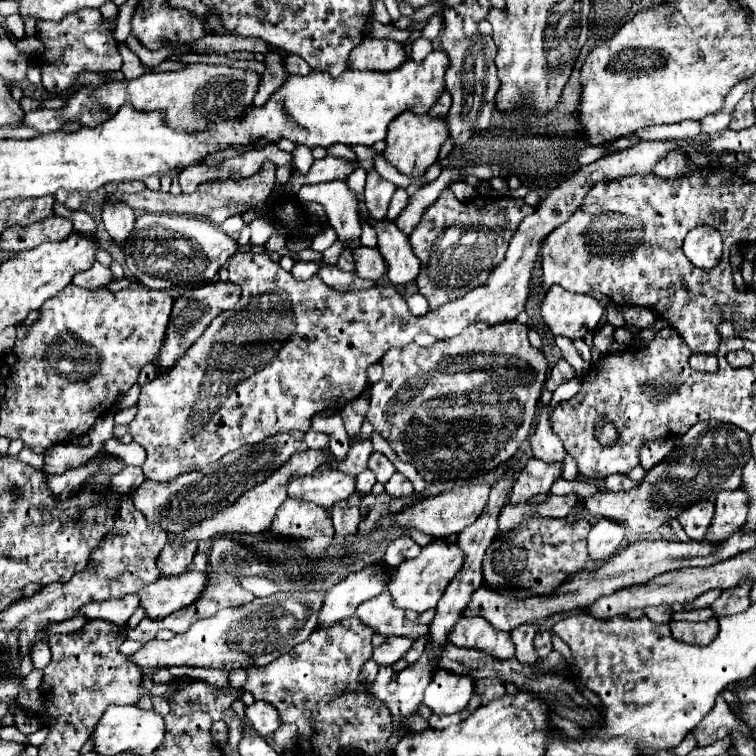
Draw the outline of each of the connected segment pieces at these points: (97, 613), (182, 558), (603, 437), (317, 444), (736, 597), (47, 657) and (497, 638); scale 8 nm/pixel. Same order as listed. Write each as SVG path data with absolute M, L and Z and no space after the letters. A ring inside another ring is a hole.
M130 594L130 596L124 596L120 600L112 600L112 602L87 604L78 615L88 619L108 620L112 624L124 624L124 622L128 622L128 618L138 608L140 608L138 594Z
M166 544L164 550L158 556L158 570L160 576L180 576L186 572L186 566L192 562L196 554L198 544L186 544L184 548L172 548L172 544Z
M600 422L596 428L596 434L602 444L612 444L616 440L616 432L614 432L612 424L608 424L608 422Z
M308 430L306 434L304 434L304 442L308 444L308 448L324 448L326 444L328 444L328 436L324 436L324 434L318 434L318 432L314 432L314 430Z
M740 584L740 588L724 590L724 592L720 594L720 598L714 600L714 604L710 606L712 612L714 612L714 618L732 616L732 614L744 612L744 608L748 608L748 604L750 604L750 598L748 598L750 586L752 586L752 584Z
M40 641L34 644L30 657L34 668L44 670L51 660L51 650L48 643Z
M482 616L460 618L454 624L454 628L450 630L448 640L454 646L472 648L472 650L490 654L490 656L494 656L498 660L506 660L506 658L514 658L516 656L516 646L512 644L510 632L496 630Z

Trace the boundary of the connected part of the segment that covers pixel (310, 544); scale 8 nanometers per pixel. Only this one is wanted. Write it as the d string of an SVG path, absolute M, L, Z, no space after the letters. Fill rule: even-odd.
M286 498L280 508L276 510L276 516L268 528L266 534L266 542L290 542L296 544L302 558L306 560L320 560L326 554L326 548L330 546L330 540L334 536L334 528L332 528L332 518L330 512L316 506L316 504L300 504L300 500L292 500Z

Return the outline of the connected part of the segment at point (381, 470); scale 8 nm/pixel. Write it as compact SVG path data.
M372 452L370 454L370 460L368 460L368 468L376 474L376 480L380 484L386 484L390 480L390 476L396 472L396 468L392 466L392 462L380 454L380 452Z

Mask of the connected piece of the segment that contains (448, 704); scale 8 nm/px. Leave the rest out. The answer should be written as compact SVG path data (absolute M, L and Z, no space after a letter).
M446 668L432 670L432 682L424 692L424 704L432 714L456 714L474 694L474 678Z

